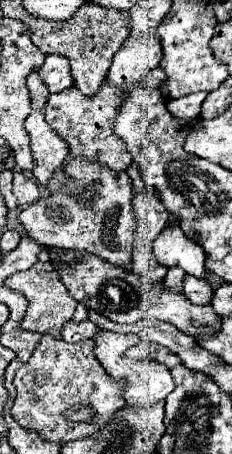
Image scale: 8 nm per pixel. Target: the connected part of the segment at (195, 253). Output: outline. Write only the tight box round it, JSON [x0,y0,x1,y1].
[155,227,209,277]

